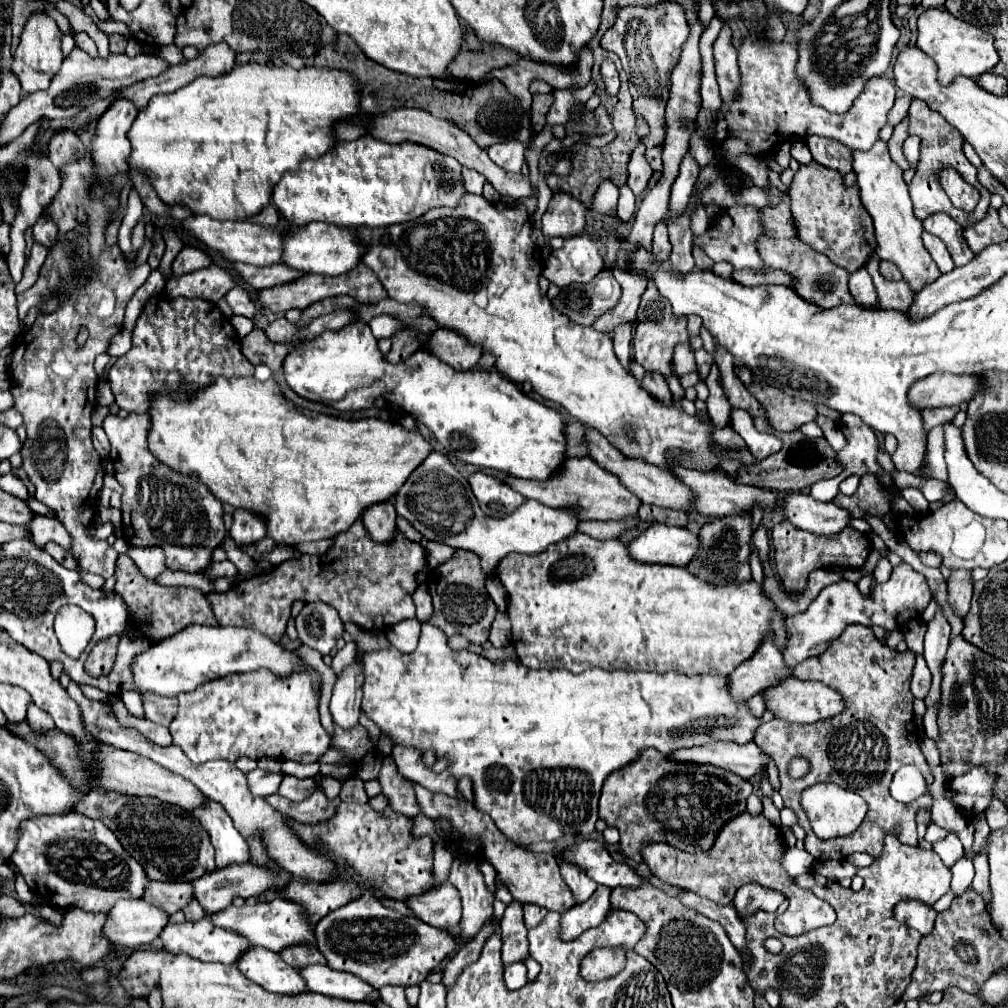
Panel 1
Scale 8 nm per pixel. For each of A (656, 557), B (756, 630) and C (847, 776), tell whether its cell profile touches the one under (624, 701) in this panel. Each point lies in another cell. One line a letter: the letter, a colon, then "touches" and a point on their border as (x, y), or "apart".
A: apart
B: touches (620, 669)
C: touches (756, 732)

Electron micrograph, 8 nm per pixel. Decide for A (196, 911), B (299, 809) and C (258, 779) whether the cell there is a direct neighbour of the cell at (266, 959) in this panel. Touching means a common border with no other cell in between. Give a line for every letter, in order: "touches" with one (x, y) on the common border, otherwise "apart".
A: apart
B: apart
C: apart

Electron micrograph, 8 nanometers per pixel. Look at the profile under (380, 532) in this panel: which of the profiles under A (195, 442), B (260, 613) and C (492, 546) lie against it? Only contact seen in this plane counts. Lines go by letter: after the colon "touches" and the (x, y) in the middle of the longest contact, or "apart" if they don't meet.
A: touches (373, 506)
B: touches (373, 539)
C: touches (393, 508)

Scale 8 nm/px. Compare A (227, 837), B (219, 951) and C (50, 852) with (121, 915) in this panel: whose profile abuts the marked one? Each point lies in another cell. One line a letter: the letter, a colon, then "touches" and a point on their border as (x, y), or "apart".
A: apart
B: touches (162, 929)
C: touches (124, 899)

